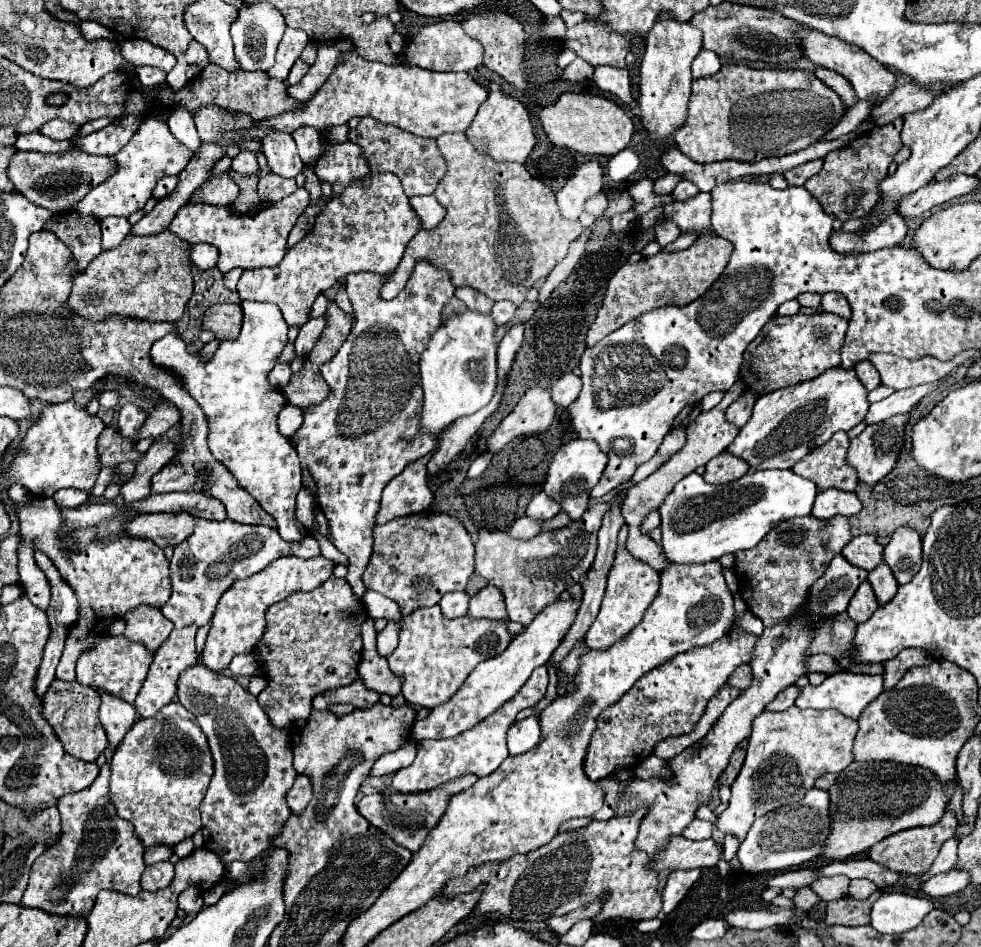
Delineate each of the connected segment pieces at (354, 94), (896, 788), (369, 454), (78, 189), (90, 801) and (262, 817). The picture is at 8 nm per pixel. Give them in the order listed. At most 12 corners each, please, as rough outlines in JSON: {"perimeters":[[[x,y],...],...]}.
{"perimeters":[[[341,54],[293,132],[371,116],[415,136],[465,132],[485,98],[467,72]],[[853,762],[831,794],[825,858],[933,826],[953,782]],[[353,272],[329,396],[291,436],[359,598],[385,484],[437,444],[419,360],[449,272]],[[15,152],[15,190],[67,208],[111,174],[109,156]],[[111,766],[57,800],[61,838],[21,904],[87,916],[135,896],[145,846],[109,798]],[[195,664],[179,702],[209,740],[205,848],[269,848],[291,814],[291,738],[225,672]]]}

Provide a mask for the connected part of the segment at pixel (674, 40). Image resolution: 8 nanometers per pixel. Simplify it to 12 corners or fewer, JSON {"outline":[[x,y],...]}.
{"outline":[[671,16],[647,34],[641,124],[665,140],[687,124],[701,32]]}

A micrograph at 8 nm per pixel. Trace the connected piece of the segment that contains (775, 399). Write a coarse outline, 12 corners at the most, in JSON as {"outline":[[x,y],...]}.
{"outline":[[855,370],[761,396],[729,452],[793,468],[867,414]]}

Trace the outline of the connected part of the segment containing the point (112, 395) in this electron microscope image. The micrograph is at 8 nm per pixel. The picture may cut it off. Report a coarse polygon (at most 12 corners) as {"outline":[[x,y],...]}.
{"outline":[[117,390],[101,392],[103,408],[117,408],[119,392]]}

